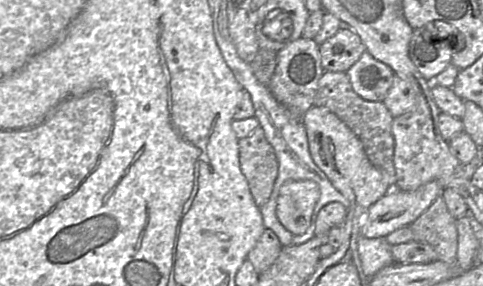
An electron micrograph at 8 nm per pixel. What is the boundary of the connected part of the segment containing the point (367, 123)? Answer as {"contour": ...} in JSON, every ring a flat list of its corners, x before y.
{"contour":[[325,71,319,80,313,106,325,107,334,113,361,140,371,163,378,168,391,187,396,187,394,165,393,116,383,102,367,101,354,90,345,72]]}

